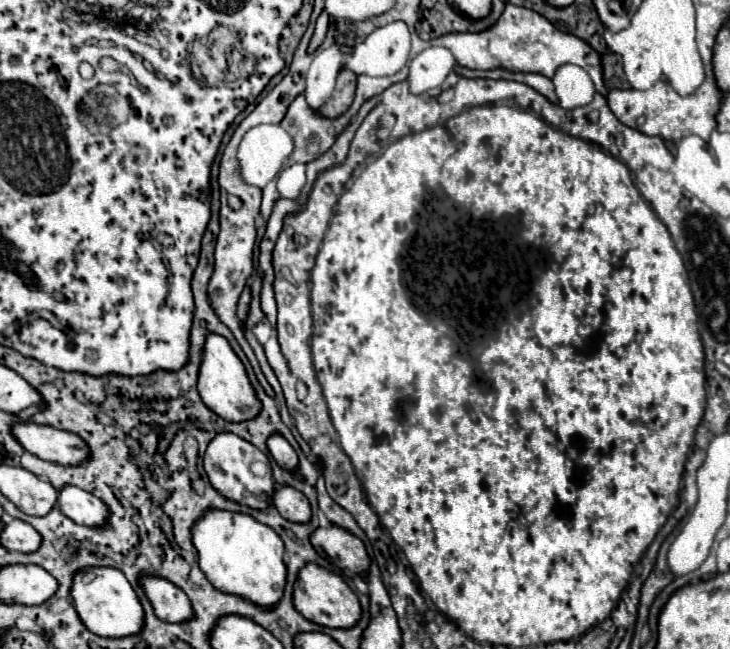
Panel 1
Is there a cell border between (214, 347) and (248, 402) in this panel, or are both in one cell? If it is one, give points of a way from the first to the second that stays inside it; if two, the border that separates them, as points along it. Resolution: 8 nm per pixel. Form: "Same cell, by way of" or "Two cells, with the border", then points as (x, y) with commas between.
Same cell, by way of (229, 370), (244, 398)

